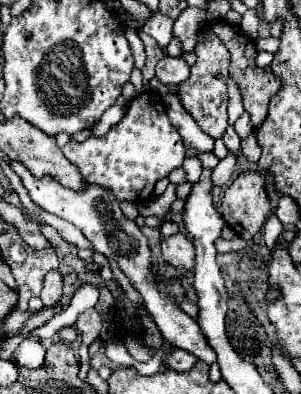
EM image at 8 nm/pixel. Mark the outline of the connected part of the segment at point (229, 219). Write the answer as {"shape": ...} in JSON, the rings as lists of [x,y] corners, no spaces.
{"shape":[[[241,173],[223,195],[223,219],[245,241],[265,225],[271,211],[265,183],[259,173]]]}

